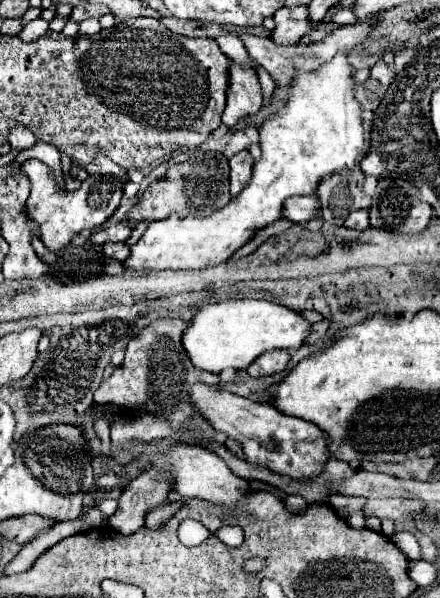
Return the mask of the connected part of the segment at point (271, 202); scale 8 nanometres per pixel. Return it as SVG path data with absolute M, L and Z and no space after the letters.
M338 54L334 60L322 64L314 72L300 72L290 86L290 96L286 106L272 118L268 118L260 128L260 148L262 158L254 164L252 182L242 190L240 196L232 198L228 206L216 210L210 216L186 216L178 218L176 214L150 222L144 236L130 248L130 256L124 260L126 268L134 272L158 272L158 270L200 270L208 266L218 266L226 262L240 246L244 246L254 232L282 218L282 204L286 198L296 194L312 194L320 180L336 170L354 168L360 158L364 158L364 130L360 124L360 104L354 98L354 82L352 82L352 64L348 54Z

